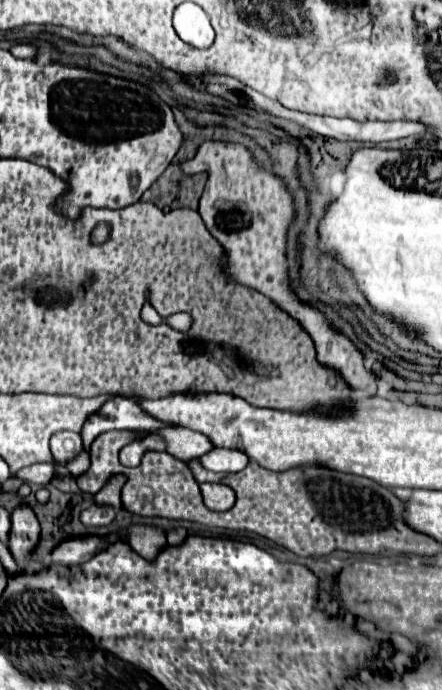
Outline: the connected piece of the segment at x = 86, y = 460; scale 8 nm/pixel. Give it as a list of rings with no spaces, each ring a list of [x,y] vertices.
[[[82,452],[76,460],[72,460],[72,464],[66,464],[66,468],[68,468],[68,472],[70,472],[74,478],[78,478],[78,476],[82,476],[84,472],[88,472],[88,468],[90,468],[90,456],[88,456],[86,452]]]

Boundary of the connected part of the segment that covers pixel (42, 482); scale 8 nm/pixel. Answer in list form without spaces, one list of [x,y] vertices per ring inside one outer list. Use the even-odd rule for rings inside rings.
[[[34,464],[34,466],[28,466],[16,474],[16,478],[24,480],[24,482],[38,484],[38,486],[46,486],[52,476],[54,476],[54,466],[48,468],[48,464]]]

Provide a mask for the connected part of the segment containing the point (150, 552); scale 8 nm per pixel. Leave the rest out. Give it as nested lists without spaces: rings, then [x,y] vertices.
[[[132,526],[130,528],[130,548],[146,558],[156,558],[156,554],[166,546],[166,536],[148,526]]]

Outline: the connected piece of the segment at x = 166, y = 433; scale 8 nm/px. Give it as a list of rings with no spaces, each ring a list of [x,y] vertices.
[[[180,426],[156,430],[156,432],[136,432],[136,434],[144,434],[144,438],[150,434],[158,434],[166,444],[166,452],[174,458],[180,458],[182,462],[200,458],[204,452],[214,448],[204,434],[198,434],[188,428],[180,428]]]

